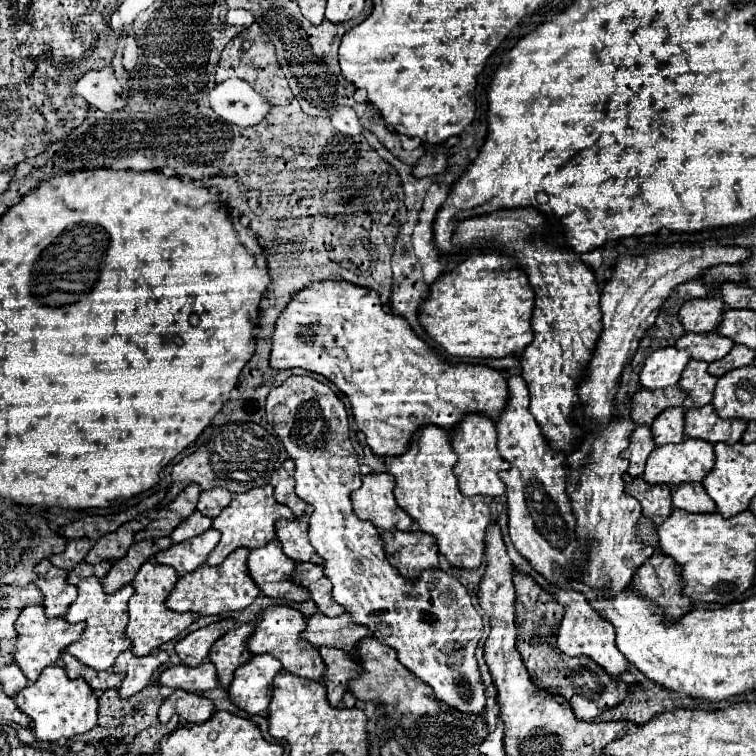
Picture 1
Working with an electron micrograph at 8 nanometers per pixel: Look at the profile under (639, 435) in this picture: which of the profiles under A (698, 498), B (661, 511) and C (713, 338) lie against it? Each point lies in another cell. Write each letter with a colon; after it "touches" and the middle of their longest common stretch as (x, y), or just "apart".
A: apart
B: touches (632, 476)
C: apart

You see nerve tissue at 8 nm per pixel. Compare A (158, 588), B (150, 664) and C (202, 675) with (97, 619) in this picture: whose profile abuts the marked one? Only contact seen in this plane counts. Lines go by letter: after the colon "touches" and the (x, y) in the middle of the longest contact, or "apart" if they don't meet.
A: touches (128, 616)
B: touches (118, 656)
C: apart

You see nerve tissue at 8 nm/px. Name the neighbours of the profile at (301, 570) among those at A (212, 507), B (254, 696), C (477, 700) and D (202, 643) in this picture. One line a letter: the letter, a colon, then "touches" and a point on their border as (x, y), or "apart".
A: apart
B: apart
C: touches (331, 589)
D: apart

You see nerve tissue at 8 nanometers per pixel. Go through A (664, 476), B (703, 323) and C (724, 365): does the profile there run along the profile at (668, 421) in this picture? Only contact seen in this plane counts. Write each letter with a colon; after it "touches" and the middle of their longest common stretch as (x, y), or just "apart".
A: touches (670, 443)
B: apart
C: apart

